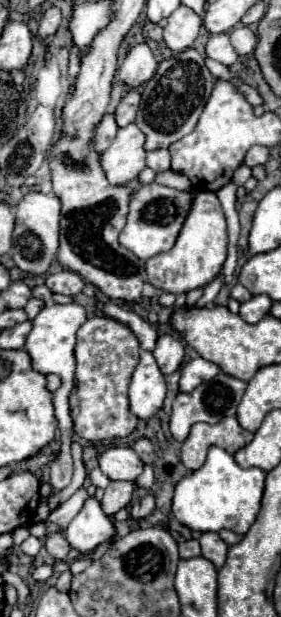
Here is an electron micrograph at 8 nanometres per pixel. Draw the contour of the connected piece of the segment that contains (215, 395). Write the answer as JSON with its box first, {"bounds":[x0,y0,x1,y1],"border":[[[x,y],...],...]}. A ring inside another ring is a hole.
{"bounds":[170,373,246,441],"border":[[[218,373],[212,381],[206,381],[202,385],[198,385],[194,391],[190,393],[178,393],[172,405],[172,415],[170,415],[170,433],[176,441],[184,441],[188,437],[188,431],[194,423],[204,421],[204,423],[218,423],[222,417],[228,415],[236,415],[236,407],[244,395],[246,383],[230,377],[226,373]]]}

